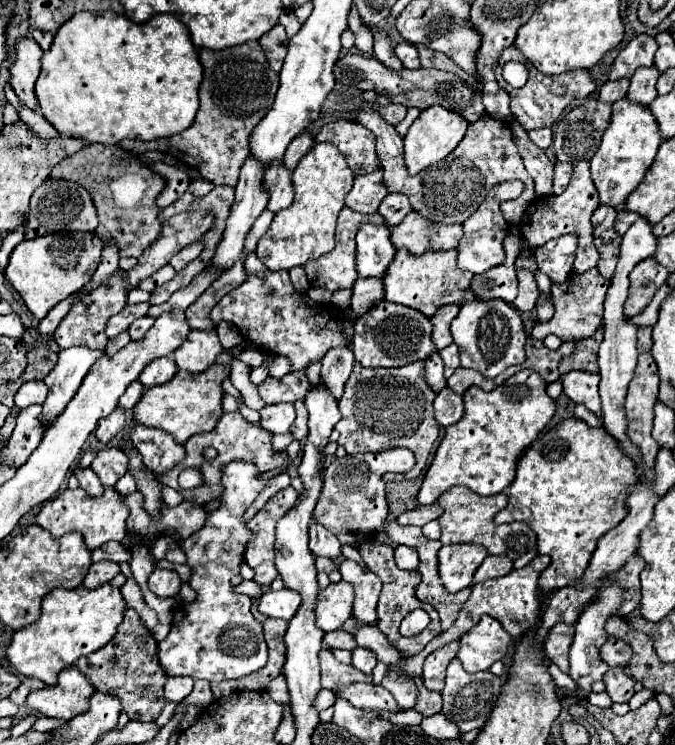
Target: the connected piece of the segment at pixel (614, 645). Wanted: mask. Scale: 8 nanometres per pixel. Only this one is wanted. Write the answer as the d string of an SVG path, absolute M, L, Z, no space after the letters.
M611 636L605 642L605 646L601 648L601 658L611 668L615 668L615 666L627 666L631 662L631 658L633 658L633 650L631 650L631 646L627 642L621 642L621 640L617 640L617 638Z

